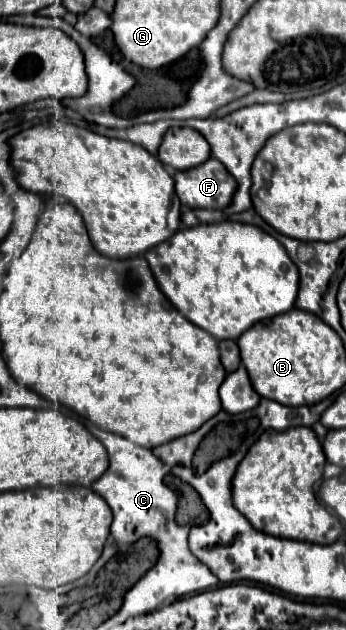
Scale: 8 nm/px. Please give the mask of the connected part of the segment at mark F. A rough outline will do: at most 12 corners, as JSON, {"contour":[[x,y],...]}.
{"contour":[[216,160],[174,174],[188,208],[224,210],[236,180]]}

